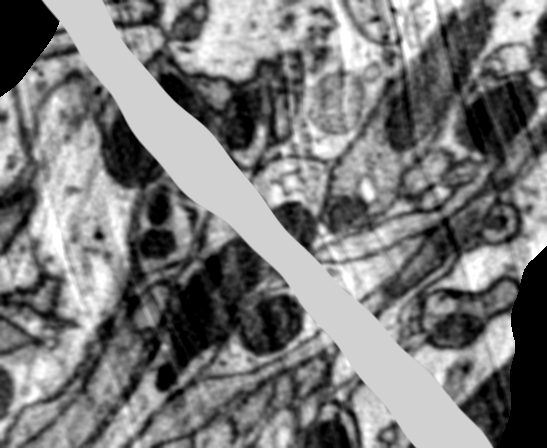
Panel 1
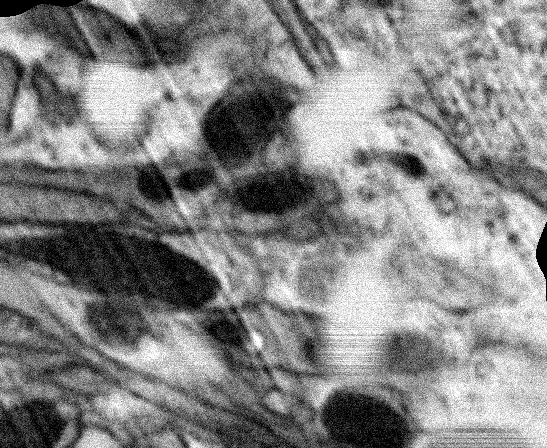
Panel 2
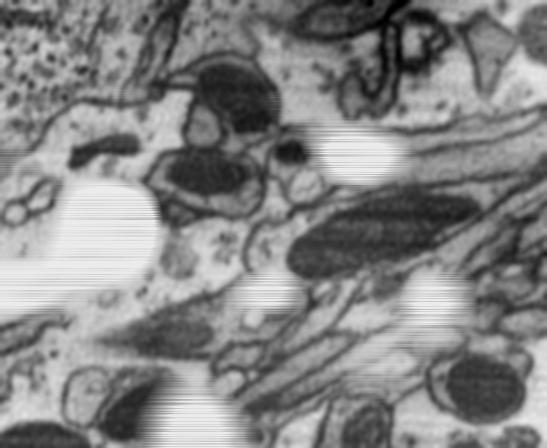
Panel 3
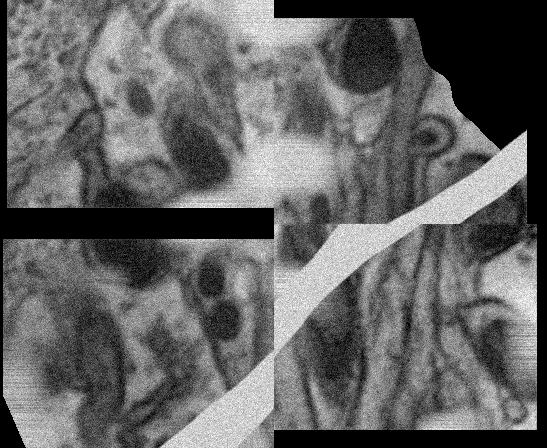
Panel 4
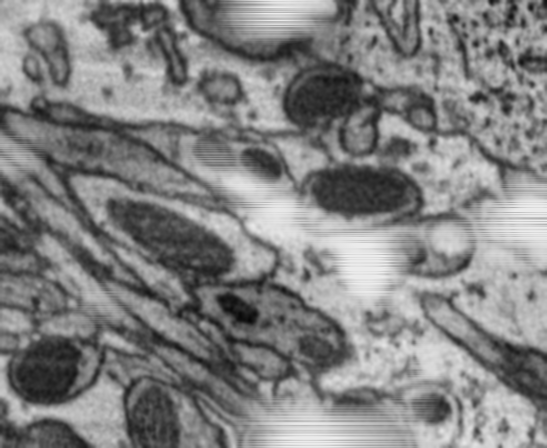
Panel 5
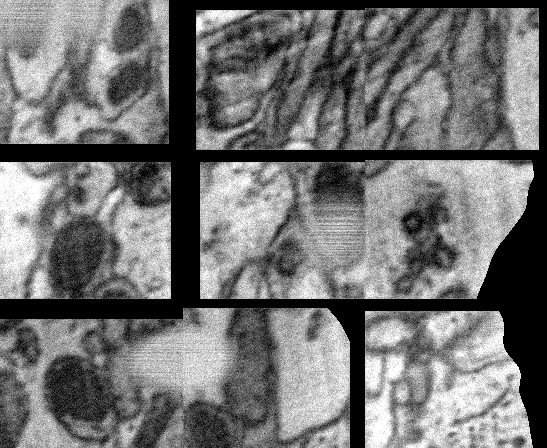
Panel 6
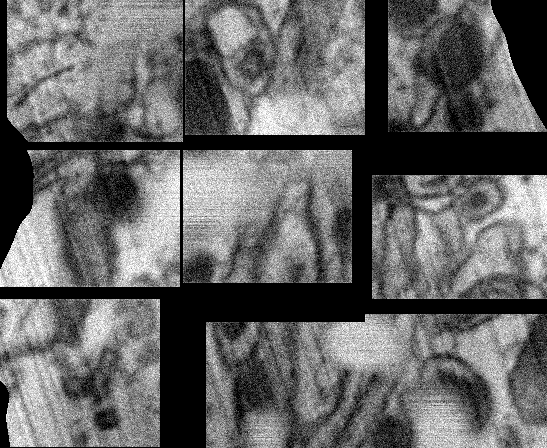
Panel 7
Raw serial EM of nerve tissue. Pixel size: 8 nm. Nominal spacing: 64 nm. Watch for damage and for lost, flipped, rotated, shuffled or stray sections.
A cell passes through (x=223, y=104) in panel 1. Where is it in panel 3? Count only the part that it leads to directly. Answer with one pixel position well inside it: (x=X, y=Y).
(x=204, y=132)

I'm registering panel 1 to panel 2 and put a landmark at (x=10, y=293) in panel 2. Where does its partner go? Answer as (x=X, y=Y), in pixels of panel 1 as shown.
(x=209, y=401)

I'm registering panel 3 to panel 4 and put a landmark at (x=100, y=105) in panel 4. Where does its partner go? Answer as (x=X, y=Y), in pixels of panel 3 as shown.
(x=117, y=107)

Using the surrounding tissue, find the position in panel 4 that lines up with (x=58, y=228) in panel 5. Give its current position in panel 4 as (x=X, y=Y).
(x=379, y=411)

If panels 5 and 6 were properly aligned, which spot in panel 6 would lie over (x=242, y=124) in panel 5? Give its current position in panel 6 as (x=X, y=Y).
(x=163, y=48)

